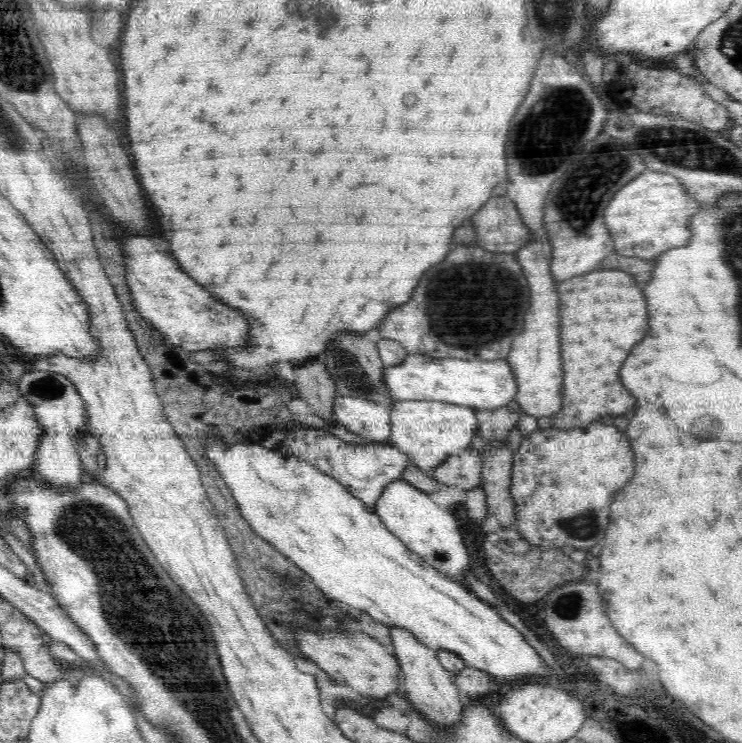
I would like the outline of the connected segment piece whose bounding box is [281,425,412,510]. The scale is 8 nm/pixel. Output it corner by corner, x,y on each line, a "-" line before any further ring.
298,425
293,431
286,430
286,438
281,451
295,456
322,473
335,478
346,490
359,498
369,509
373,510
381,497
383,488
393,480
400,479
404,470
411,465
410,457
404,451
388,442
373,442
354,446
331,433
330,430

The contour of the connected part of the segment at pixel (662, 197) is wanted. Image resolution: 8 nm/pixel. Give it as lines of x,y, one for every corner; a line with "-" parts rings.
650,170
642,172
638,178
634,178
634,182
622,186
604,214
616,253
628,258
652,258
670,248
684,246
684,240
692,238
686,222
703,207
684,190
680,181
672,178
671,174

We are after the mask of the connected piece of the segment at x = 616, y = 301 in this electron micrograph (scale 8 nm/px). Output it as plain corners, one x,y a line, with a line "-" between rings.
596,270
578,278
569,278
557,285
560,294
560,336
562,336
562,406
558,413
552,415
553,427
568,430
583,428
592,424
602,414
626,414
636,406
634,396
622,388
618,370
632,346
646,336
646,300
642,296
642,286
632,280
632,276
620,270

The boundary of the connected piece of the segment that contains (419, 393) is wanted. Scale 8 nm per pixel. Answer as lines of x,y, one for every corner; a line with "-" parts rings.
409,354
402,364
384,369
383,383
394,402
438,401
482,410
506,406
518,394
518,383
509,363
504,359
466,361
460,358
432,359
426,355

